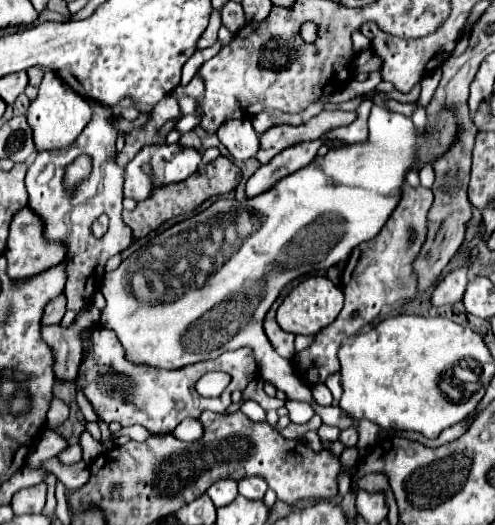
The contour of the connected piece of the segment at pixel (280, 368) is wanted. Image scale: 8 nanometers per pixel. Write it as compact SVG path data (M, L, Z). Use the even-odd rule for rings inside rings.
M374 105L368 127L368 145L348 145L328 151L304 169L284 177L274 189L248 199L245 207L258 214L258 221L256 215L250 215L246 209L238 209L232 217L210 217L206 225L212 227L214 241L204 241L202 235L202 247L186 249L184 233L178 233L188 230L190 223L206 221L200 213L156 235L134 251L138 259L132 273L130 265L134 257L126 257L116 271L104 273L100 293L106 297L106 309L102 311L100 325L106 325L106 329L118 335L130 361L180 369L204 359L216 359L228 349L248 345L260 367L260 377L282 391L286 399L310 403L326 425L342 431L354 427L356 419L340 407L316 403L312 391L296 377L292 361L274 351L262 323L284 285L312 271L328 271L334 263L346 261L358 243L374 237L398 203L406 171L414 165L422 167L424 163L432 163L434 157L444 153L456 139L456 119L450 111L442 111L436 121L428 121L422 137L418 137L408 117ZM224 233L226 243L230 243L226 247L236 245L240 247L238 253L228 257L222 265L214 265L212 273L204 273L206 285L198 283L200 253L206 253L210 261L218 255L230 255L230 249L220 249Z

